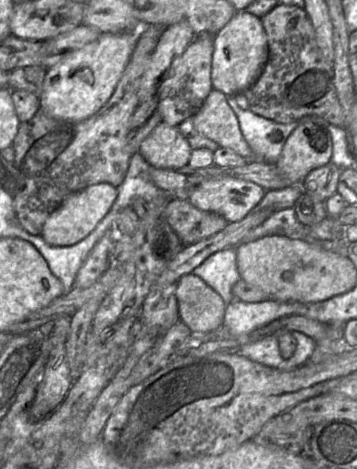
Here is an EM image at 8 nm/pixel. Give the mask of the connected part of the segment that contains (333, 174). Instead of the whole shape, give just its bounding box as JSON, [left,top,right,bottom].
[301,162,341,202]

